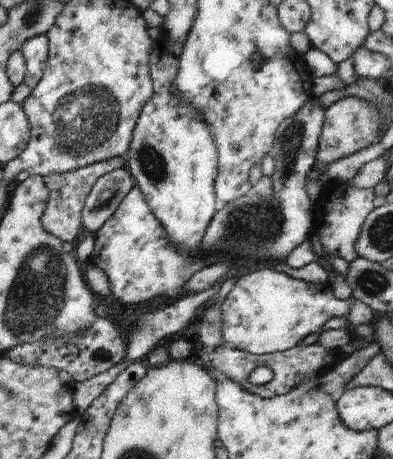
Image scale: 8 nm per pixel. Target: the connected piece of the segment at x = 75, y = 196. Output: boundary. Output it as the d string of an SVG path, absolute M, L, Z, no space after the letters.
M115 157L65 174L49 174L49 176L45 177L45 184L49 188L49 200L47 208L45 208L43 216L41 216L43 230L47 234L59 238L63 243L73 243L76 238L79 238L79 230L81 230L82 226L81 214L84 210L85 200L87 200L87 196L89 196L89 192L97 183L97 180L113 170L124 167L126 167L125 160L122 157Z

